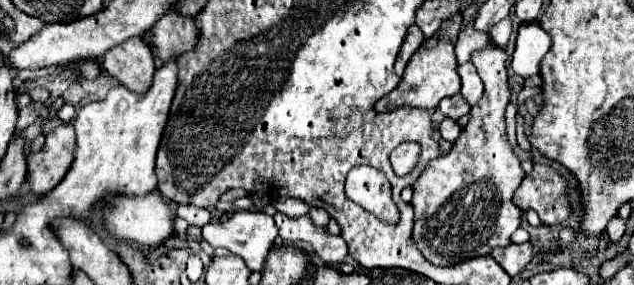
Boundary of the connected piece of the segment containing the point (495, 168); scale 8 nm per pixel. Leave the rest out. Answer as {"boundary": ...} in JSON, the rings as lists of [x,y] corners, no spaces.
{"boundary":[[[490,47],[474,53],[472,63],[484,81],[484,95],[478,107],[472,107],[470,121],[448,155],[428,163],[414,183],[412,241],[426,261],[434,265],[458,265],[462,261],[490,255],[496,247],[506,247],[510,235],[520,227],[522,211],[514,207],[512,195],[524,179],[520,159],[506,137],[506,105],[510,87],[506,75],[506,53]]]}

